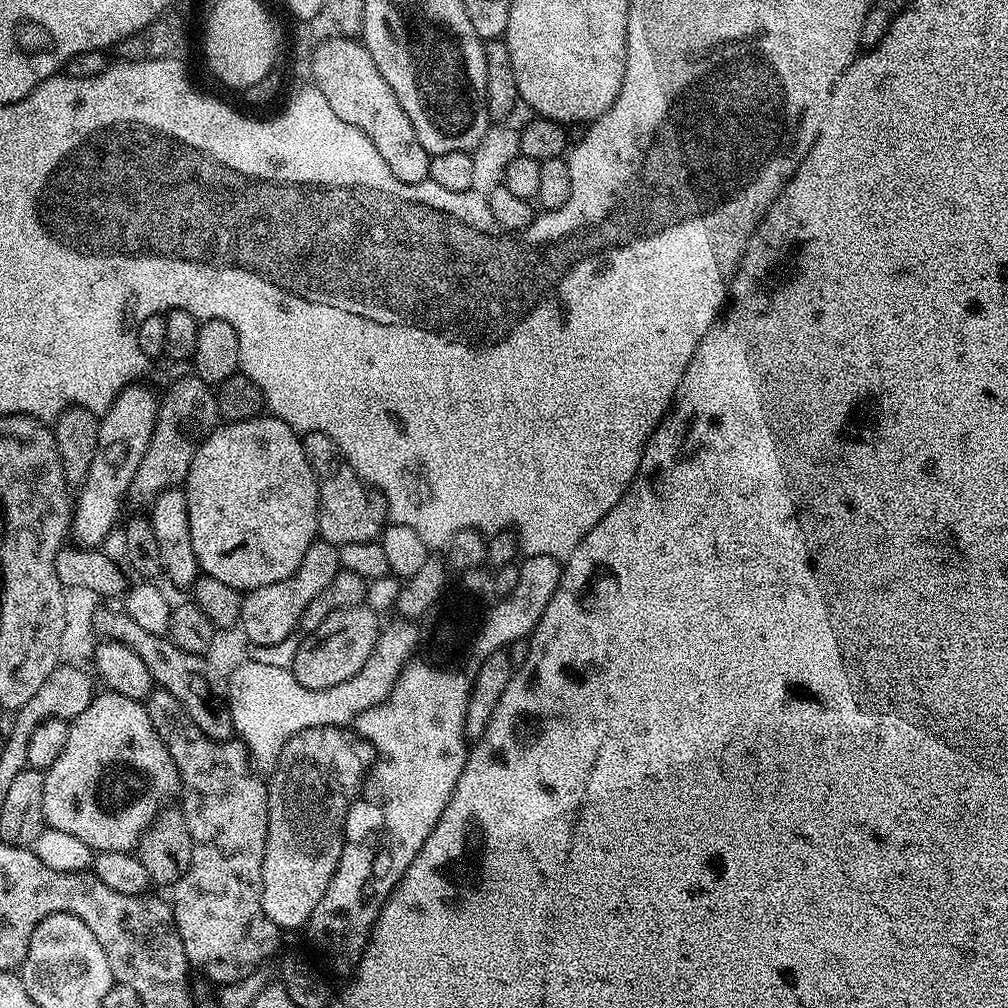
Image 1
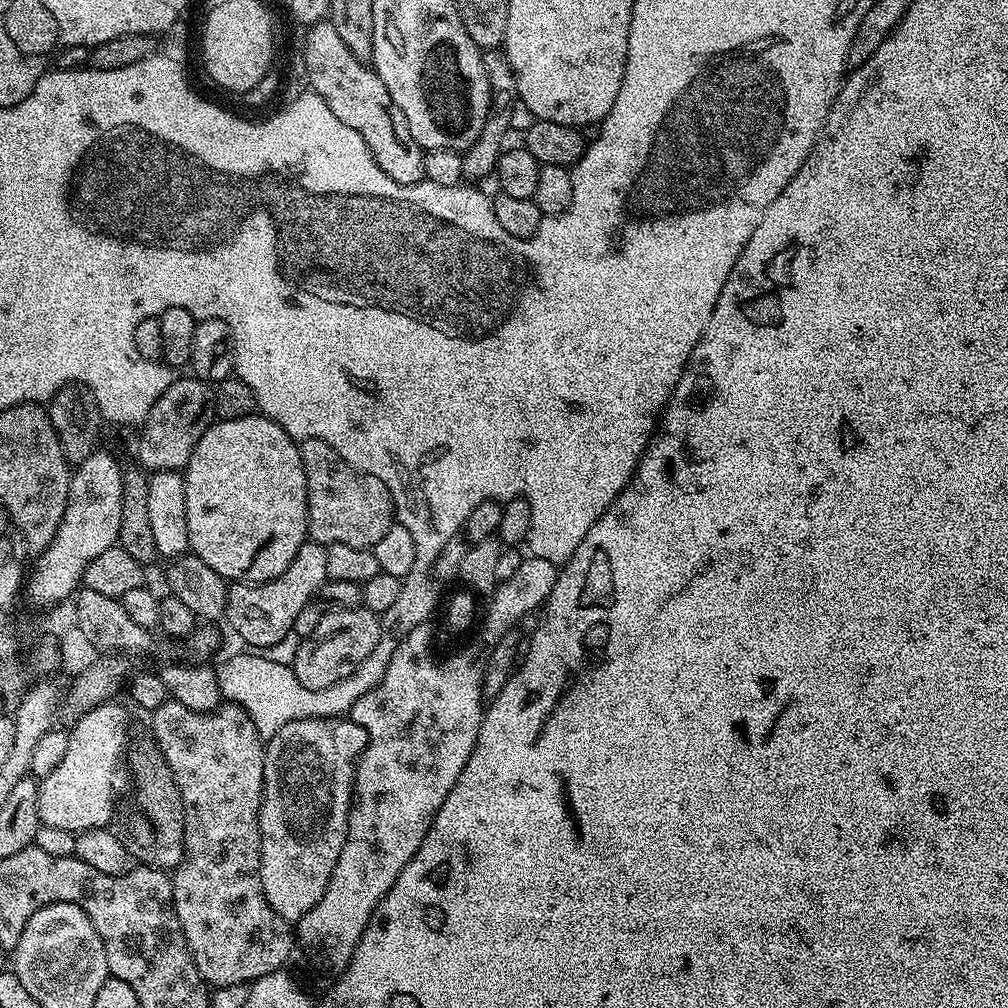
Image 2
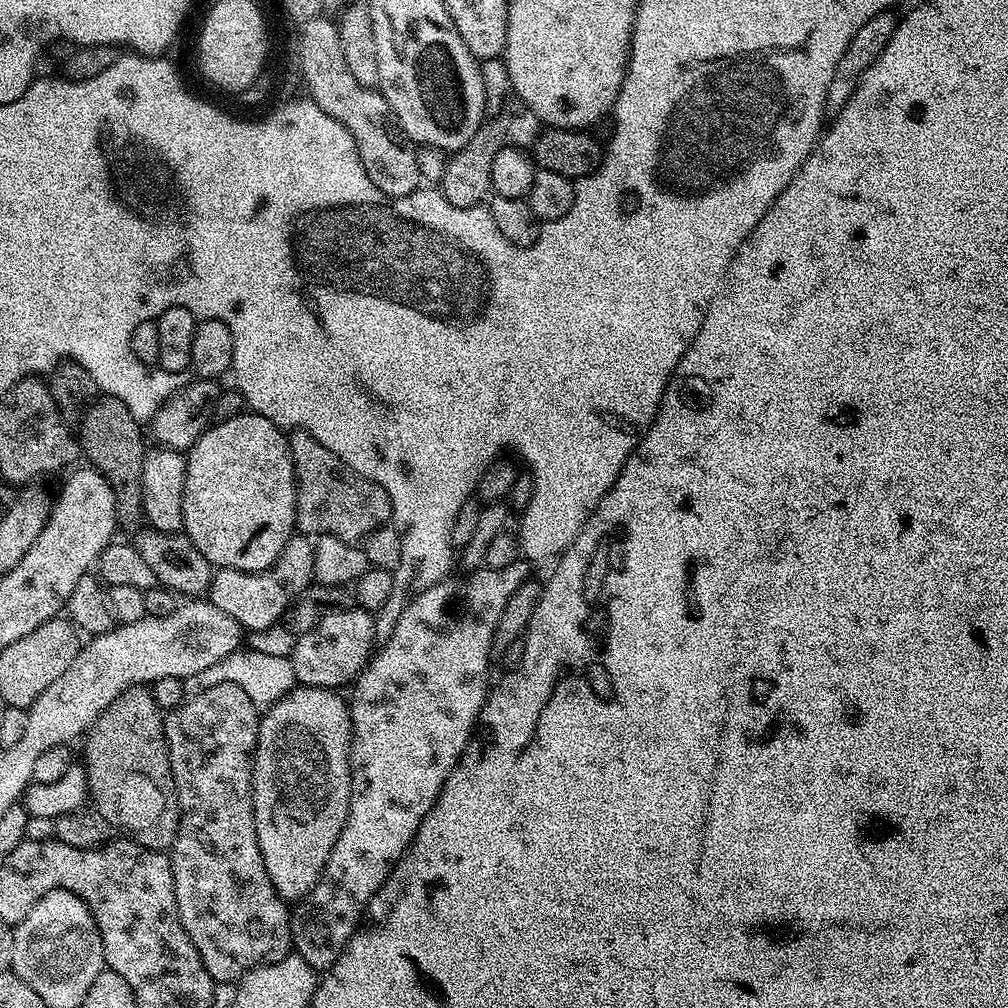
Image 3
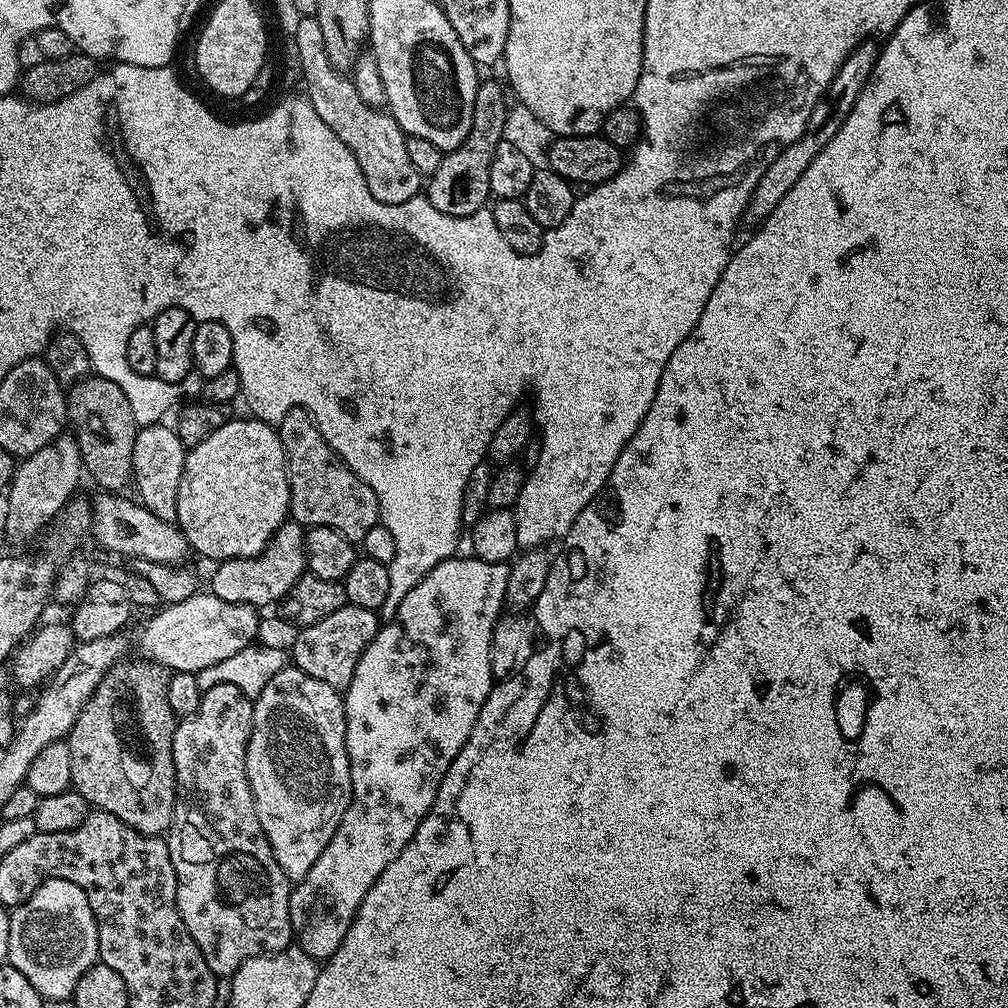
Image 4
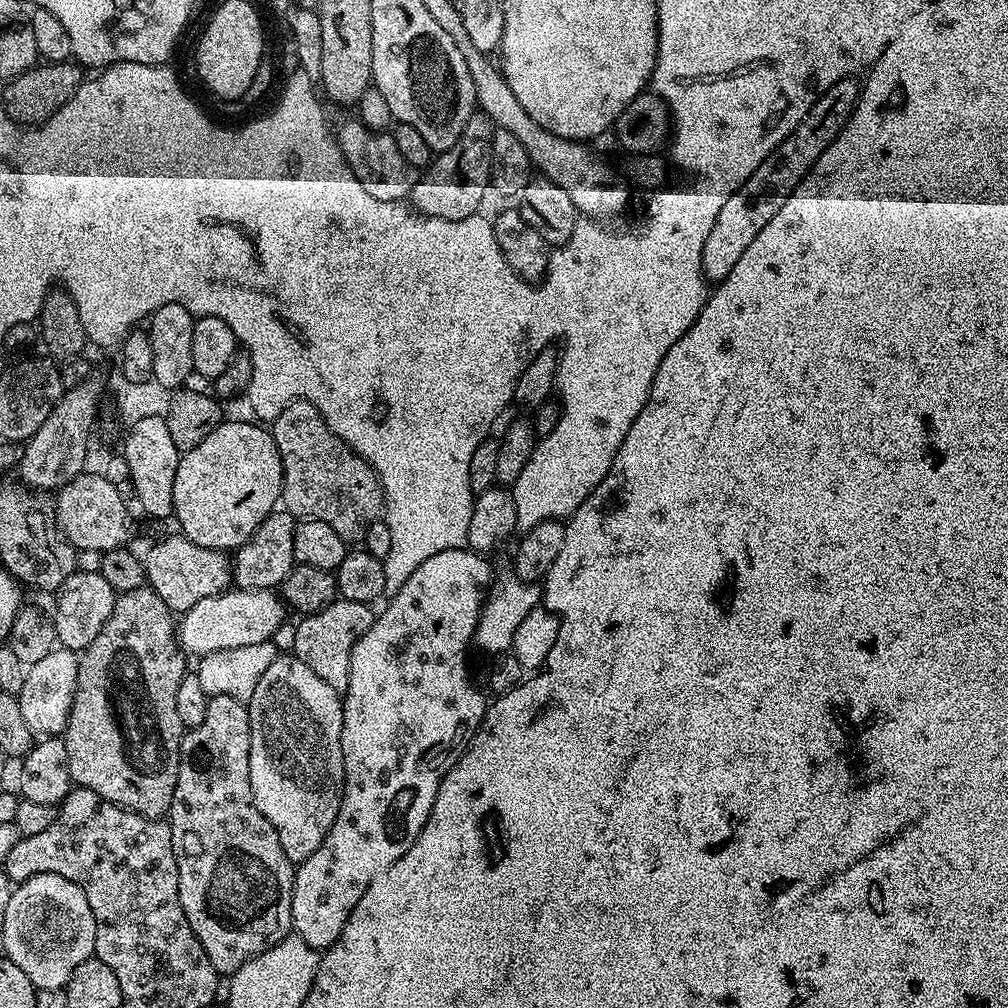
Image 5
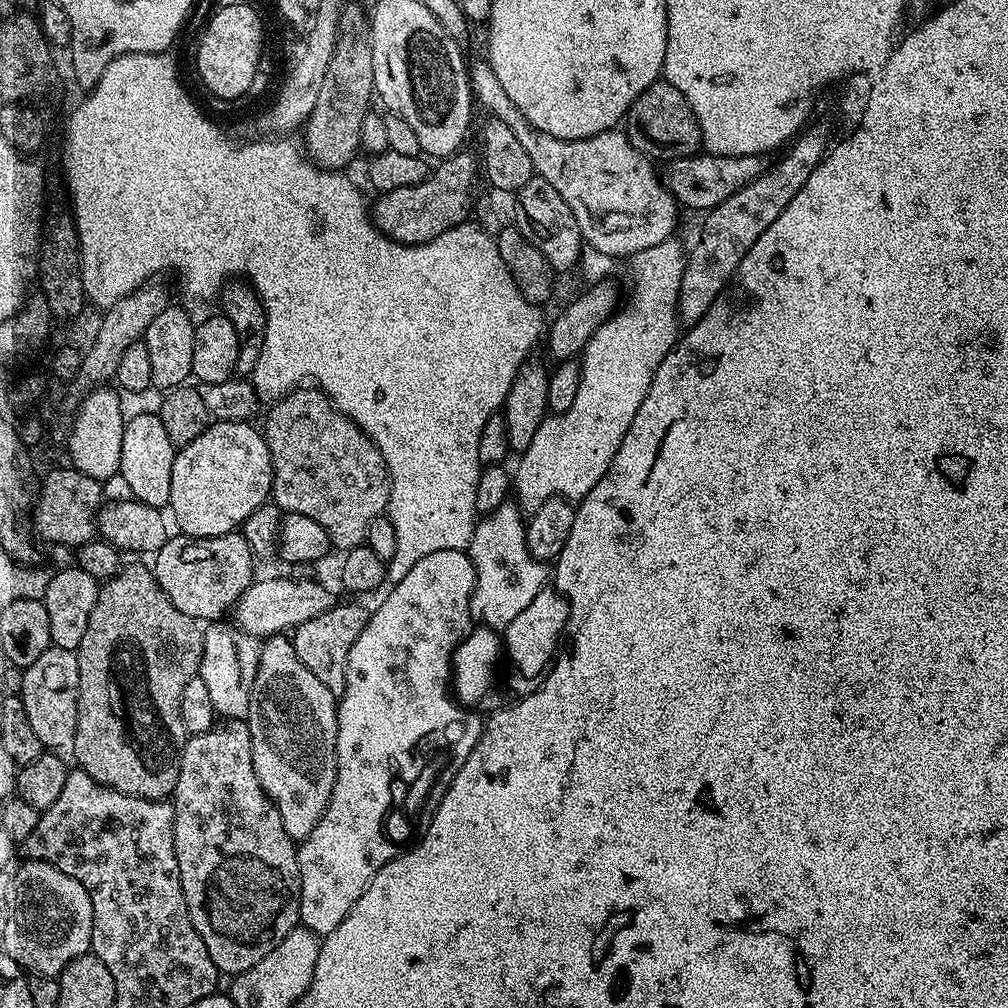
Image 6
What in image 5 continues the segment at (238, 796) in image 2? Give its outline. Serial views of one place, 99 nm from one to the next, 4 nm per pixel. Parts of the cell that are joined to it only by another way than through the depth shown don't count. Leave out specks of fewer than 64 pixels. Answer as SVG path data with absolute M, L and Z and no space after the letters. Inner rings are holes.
M229 696L211 697L206 706L206 719L200 725L185 731L184 737L180 740L180 765L170 809L170 823L174 858L178 862L178 894L182 902L182 910L186 914L186 922L190 922L190 930L194 930L198 942L202 942L202 950L206 950L206 958L210 958L210 966L214 966L218 974L231 974L238 971L250 958L274 946L282 937L292 932L292 887L296 868L286 858L274 826L270 826L270 822L266 822L258 806L254 806L254 798L250 790L250 714L245 701Z

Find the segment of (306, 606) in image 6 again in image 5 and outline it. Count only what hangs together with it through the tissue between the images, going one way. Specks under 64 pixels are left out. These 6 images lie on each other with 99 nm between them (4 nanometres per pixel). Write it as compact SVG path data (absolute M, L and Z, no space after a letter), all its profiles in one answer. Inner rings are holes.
M236 588L220 593L218 596L202 598L202 602L194 602L190 610L186 610L178 620L178 639L181 649L189 657L209 656L223 648L238 646L258 646L258 642L266 642L275 637L275 632L284 624L286 605L275 591L267 588Z

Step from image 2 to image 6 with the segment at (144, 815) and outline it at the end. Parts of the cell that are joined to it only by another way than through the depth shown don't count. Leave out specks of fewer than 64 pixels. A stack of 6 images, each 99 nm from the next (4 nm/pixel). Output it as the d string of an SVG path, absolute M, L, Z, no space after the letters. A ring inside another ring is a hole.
M132 564L121 567L120 571L110 579L100 584L100 593L94 602L94 610L90 610L90 622L86 626L86 634L82 634L82 642L76 648L78 662L78 682L80 688L77 690L77 733L74 734L70 752L76 755L79 771L90 774L100 784L108 788L118 790L122 794L130 794L147 800L163 800L171 797L176 790L178 782L178 770L180 769L180 756L184 752L184 741L186 733L182 726L182 689L190 678L198 675L200 663L202 662L202 646L204 645L204 628L201 621L190 618L190 614L182 614L170 598L158 586L156 576L151 567L140 564Z

